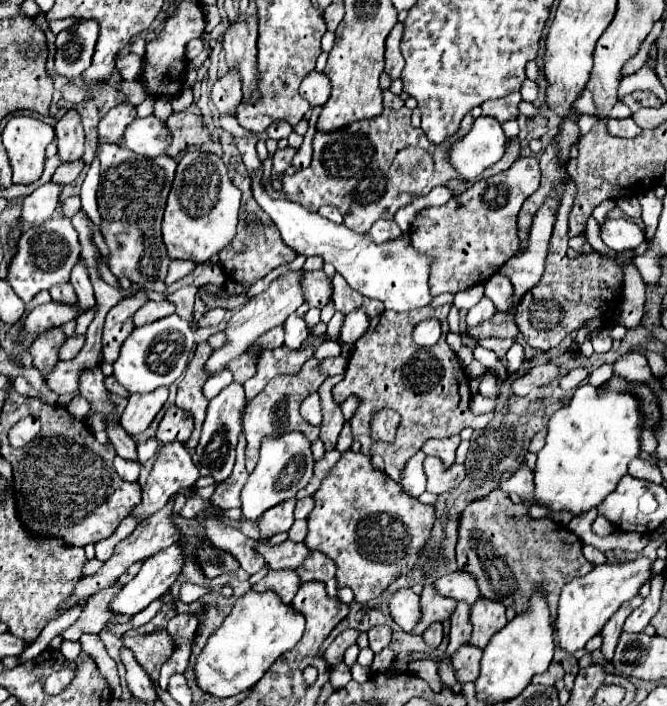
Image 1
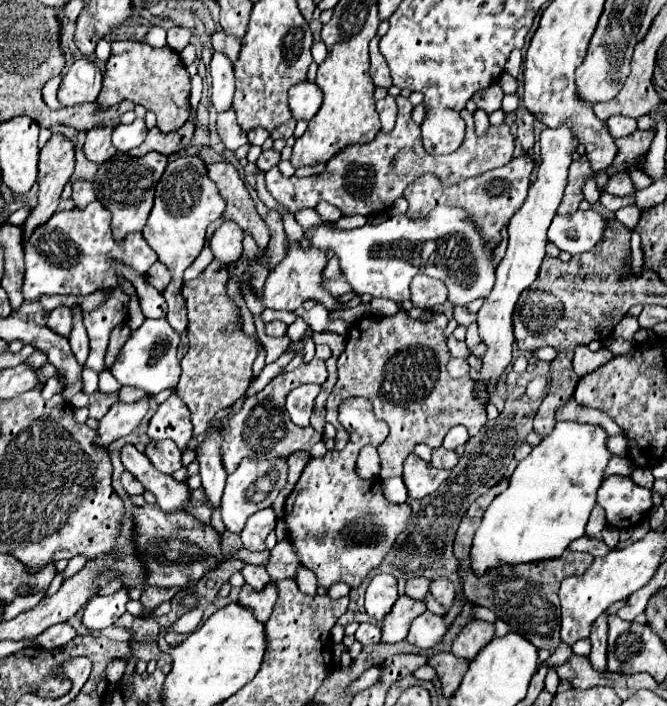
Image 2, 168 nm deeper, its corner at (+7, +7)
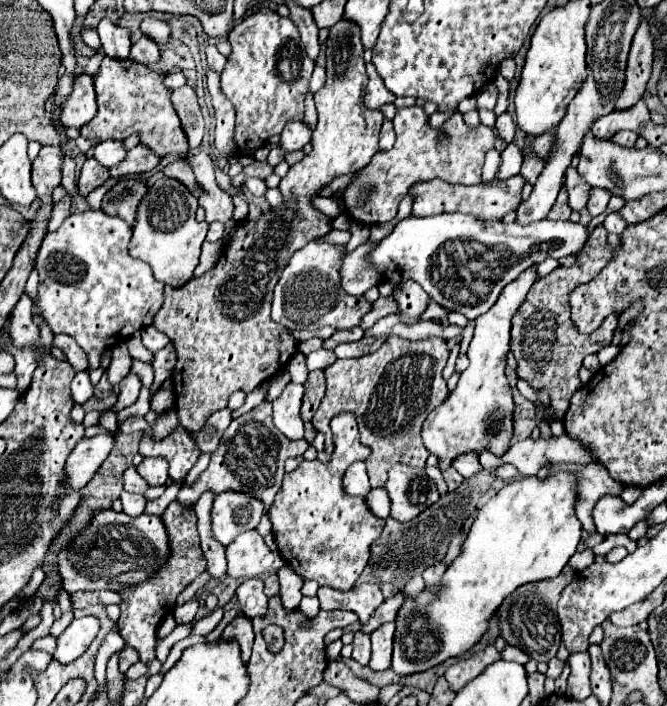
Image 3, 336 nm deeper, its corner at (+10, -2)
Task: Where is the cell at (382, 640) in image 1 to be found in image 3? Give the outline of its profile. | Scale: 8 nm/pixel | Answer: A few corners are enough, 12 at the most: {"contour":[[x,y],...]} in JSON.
{"contour":[[357,632],[353,660],[367,666],[371,656],[369,634]]}

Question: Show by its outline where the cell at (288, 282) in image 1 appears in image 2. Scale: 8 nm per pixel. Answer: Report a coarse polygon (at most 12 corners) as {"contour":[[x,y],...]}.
{"contour":[[292,251],[268,273],[258,301],[294,311],[318,299],[328,311],[338,299],[320,287],[326,255]]}

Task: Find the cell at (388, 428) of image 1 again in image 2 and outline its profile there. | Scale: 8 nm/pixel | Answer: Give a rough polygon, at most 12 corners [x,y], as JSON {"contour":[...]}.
{"contour":[[364,397],[340,405],[342,451],[310,459],[286,501],[318,585],[358,587],[412,507],[356,471],[388,437]]}

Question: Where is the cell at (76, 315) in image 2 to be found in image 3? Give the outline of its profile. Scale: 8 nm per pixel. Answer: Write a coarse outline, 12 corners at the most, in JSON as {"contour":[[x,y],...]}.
{"contour":[[89,372],[75,374],[71,392],[77,404],[93,396]]}

